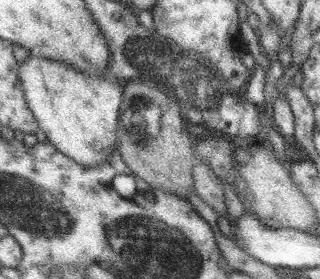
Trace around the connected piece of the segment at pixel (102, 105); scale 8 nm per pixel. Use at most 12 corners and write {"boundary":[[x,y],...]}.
{"boundary":[[31,54],[38,130],[93,166],[116,150],[123,82]]}

